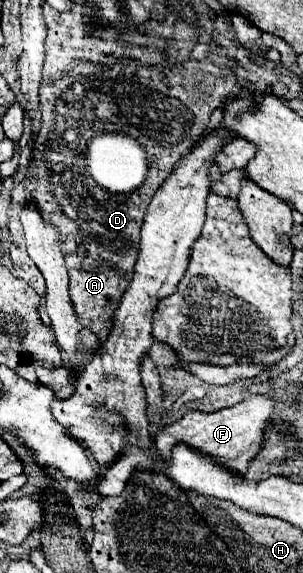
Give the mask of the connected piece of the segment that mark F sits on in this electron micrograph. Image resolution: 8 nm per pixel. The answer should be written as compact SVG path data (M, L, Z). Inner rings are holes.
M251 395L245 401L229 407L229 409L221 409L215 413L201 413L201 411L189 411L187 415L183 415L177 423L163 427L161 431L155 433L155 445L157 451L163 459L169 459L171 455L171 447L179 441L215 457L217 461L225 463L227 467L233 467L233 471L237 471L239 475L243 475L243 471L249 467L249 463L259 455L259 451L263 449L263 441L265 441L265 433L269 423L273 421L273 411L275 411L275 399L267 397L267 395Z

